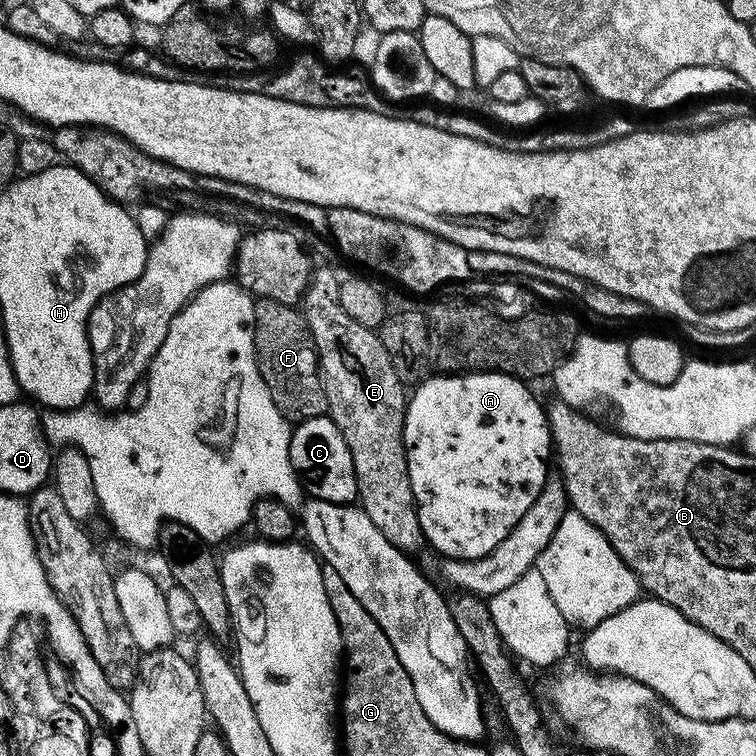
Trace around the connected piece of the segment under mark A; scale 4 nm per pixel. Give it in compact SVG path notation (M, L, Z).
M465 372L463 374L435 374L421 379L419 383L411 389L406 400L404 409L404 449L406 450L406 462L408 463L408 473L410 474L410 486L414 490L416 499L416 509L418 510L418 522L424 531L424 539L429 545L433 544L444 558L453 560L477 560L498 542L502 542L518 526L522 514L534 506L534 498L544 488L544 483L548 480L550 469L548 469L548 456L553 455L554 445L552 442L552 431L548 428L548 417L545 405L536 401L536 396L531 392L529 385L523 380L516 379L515 376L507 376L505 372Z

